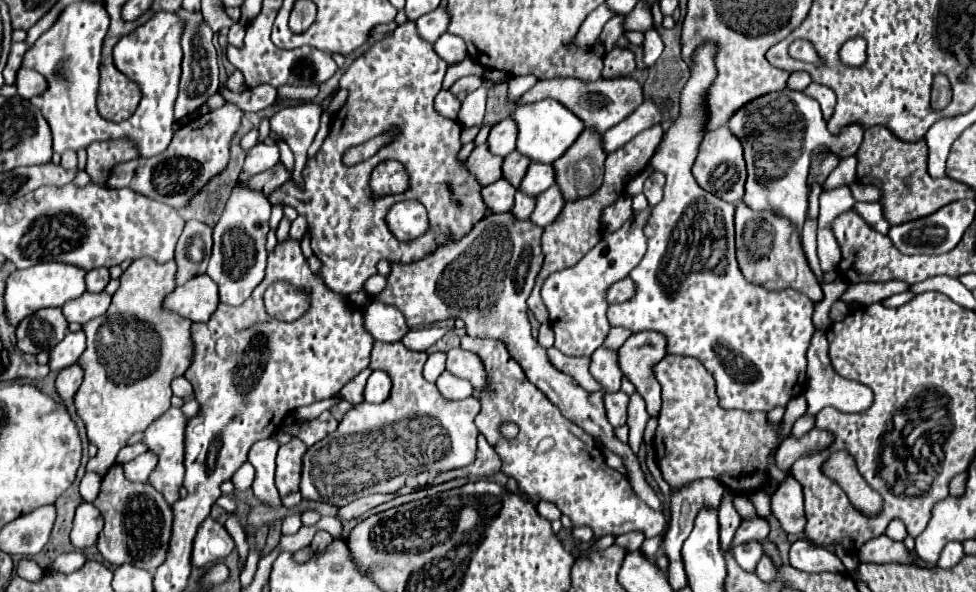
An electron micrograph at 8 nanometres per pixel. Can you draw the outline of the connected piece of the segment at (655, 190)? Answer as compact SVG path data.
M654 172L646 182L644 182L644 196L648 198L650 206L656 206L662 200L662 190L664 190L664 174L662 172Z

